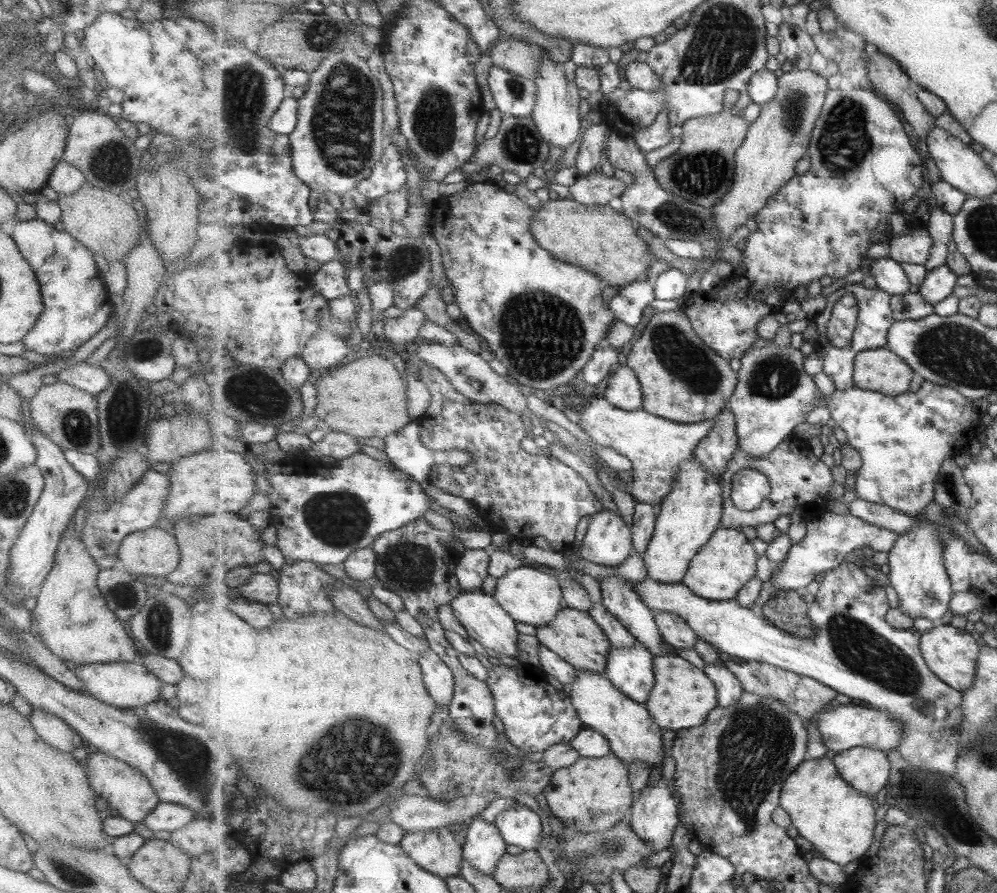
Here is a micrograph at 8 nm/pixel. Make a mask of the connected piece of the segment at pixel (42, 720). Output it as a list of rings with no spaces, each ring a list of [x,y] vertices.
[[[32,708],[27,719],[41,740],[59,750],[70,753],[83,741],[68,724],[44,710]]]

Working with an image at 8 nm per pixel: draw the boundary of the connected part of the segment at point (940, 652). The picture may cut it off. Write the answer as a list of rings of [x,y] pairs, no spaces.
[[[943,624],[923,634],[921,647],[926,663],[939,678],[943,679],[943,682],[958,691],[966,691],[974,685],[981,646],[977,644],[977,640],[971,636],[969,631]]]

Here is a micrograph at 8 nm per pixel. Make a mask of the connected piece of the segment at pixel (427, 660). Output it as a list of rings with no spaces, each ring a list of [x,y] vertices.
[[[432,649],[417,656],[422,666],[424,682],[431,698],[435,699],[440,708],[450,708],[456,691],[456,680],[450,666]]]

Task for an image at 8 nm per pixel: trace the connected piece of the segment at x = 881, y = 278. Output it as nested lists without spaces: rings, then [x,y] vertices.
[[[893,257],[871,260],[868,262],[868,268],[876,280],[876,286],[889,294],[905,294],[911,288],[912,282],[906,270]]]

